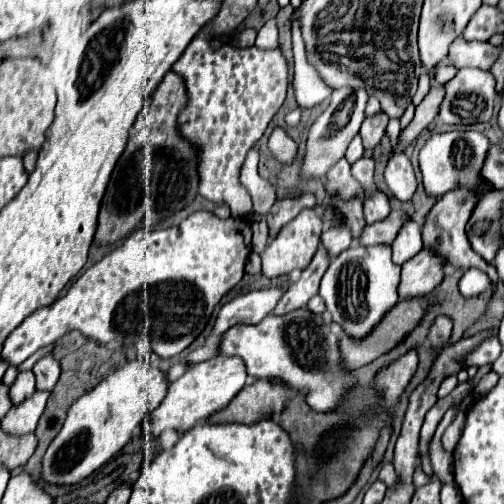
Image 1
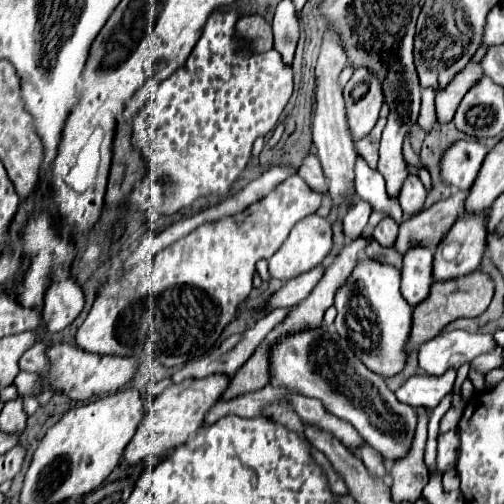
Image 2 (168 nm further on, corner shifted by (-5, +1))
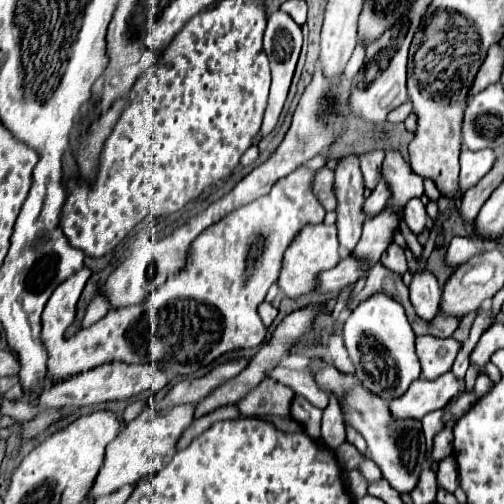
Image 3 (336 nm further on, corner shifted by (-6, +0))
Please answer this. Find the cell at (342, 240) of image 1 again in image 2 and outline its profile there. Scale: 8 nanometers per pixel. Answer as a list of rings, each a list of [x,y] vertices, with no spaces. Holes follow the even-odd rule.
[[[357,201],[357,203],[345,213],[345,217],[343,217],[343,233],[345,233],[345,239],[347,239],[349,243],[363,233],[369,215],[371,215],[371,205],[365,203],[365,201]]]

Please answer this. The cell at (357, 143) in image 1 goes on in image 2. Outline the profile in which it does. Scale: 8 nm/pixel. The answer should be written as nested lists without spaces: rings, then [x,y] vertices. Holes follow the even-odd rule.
[[[357,153],[357,163],[355,163],[355,185],[357,185],[359,197],[367,201],[373,211],[389,213],[397,223],[401,223],[403,211],[399,207],[399,201],[387,195],[383,175],[375,173],[359,153]]]

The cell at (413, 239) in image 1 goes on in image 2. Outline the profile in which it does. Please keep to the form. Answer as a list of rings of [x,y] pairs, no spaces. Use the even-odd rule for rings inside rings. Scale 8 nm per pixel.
[[[411,247],[403,255],[403,269],[401,269],[401,293],[409,301],[409,305],[417,305],[429,293],[433,283],[431,279],[431,261],[433,251],[427,247]]]

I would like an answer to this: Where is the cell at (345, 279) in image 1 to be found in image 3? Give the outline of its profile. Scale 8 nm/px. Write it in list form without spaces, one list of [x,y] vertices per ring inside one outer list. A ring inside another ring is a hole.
[[[384,294],[368,298],[348,316],[342,338],[350,358],[356,364],[356,378],[372,394],[384,400],[394,400],[400,398],[414,380],[420,378],[420,362],[414,352],[416,336],[400,302]]]

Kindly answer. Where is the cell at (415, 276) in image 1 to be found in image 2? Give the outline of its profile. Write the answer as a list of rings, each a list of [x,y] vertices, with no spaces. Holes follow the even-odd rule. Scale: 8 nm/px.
[[[485,215],[455,221],[433,257],[433,281],[449,281],[473,273],[485,253]]]

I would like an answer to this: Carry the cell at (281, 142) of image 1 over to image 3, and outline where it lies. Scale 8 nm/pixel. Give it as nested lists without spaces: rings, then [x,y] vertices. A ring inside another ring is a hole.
[[[330,168],[318,170],[318,178],[314,180],[314,196],[328,212],[336,210],[338,202],[334,196],[334,172]]]

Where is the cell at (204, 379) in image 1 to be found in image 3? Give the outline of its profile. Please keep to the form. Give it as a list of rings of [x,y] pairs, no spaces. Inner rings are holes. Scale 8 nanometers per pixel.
[[[174,406],[174,410],[166,410],[166,414],[158,414],[150,408],[144,408],[138,418],[134,418],[120,434],[106,446],[104,464],[92,484],[92,498],[102,498],[116,492],[124,484],[136,484],[142,476],[154,474],[162,470],[170,458],[174,456],[174,446],[180,434],[192,424],[194,406]]]

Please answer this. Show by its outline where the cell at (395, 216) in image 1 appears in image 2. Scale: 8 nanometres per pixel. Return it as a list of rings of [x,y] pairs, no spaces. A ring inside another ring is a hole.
[[[459,191],[457,195],[451,195],[449,199],[443,199],[433,207],[423,209],[413,217],[405,219],[399,225],[399,233],[395,239],[397,251],[403,255],[405,249],[413,245],[425,245],[429,249],[435,249],[435,245],[445,237],[449,227],[461,217],[463,199],[465,191]]]

